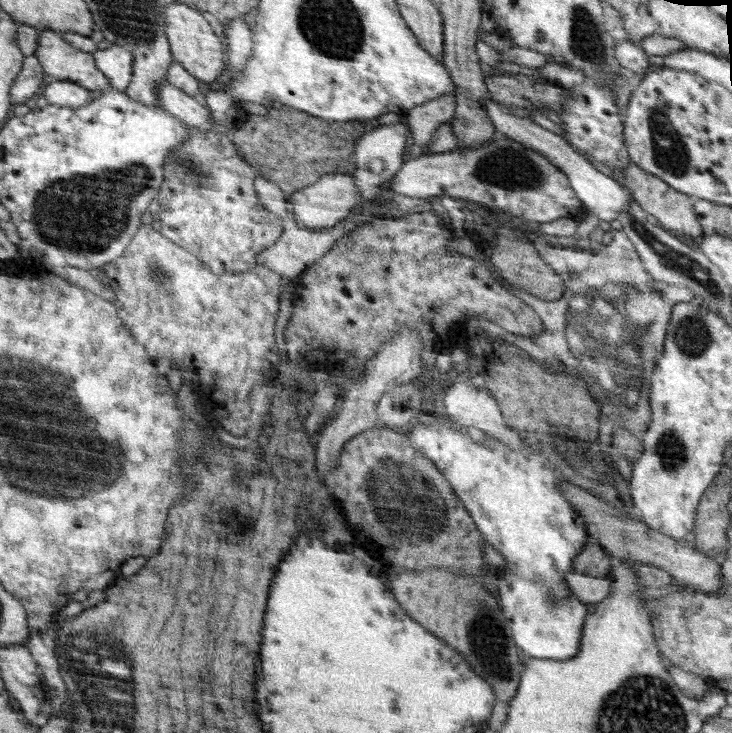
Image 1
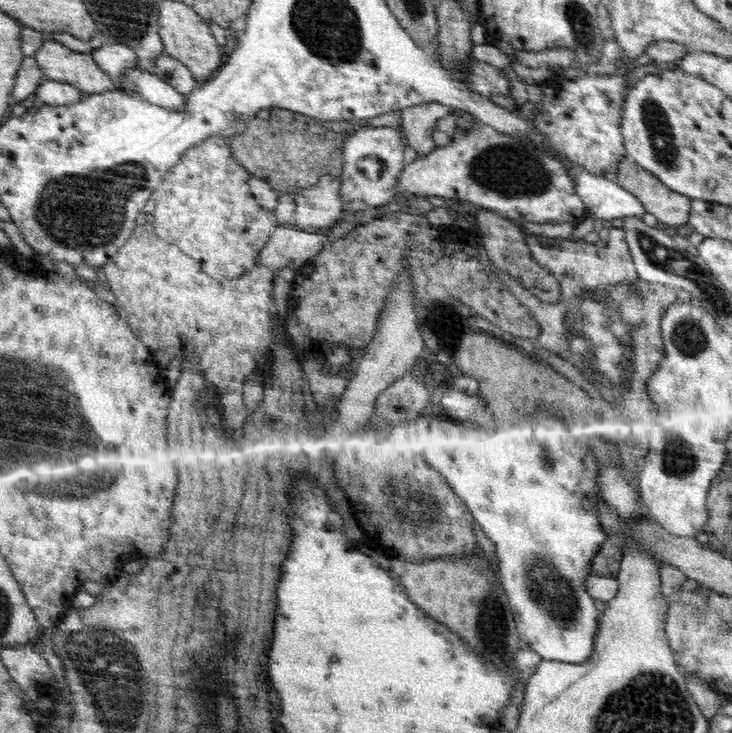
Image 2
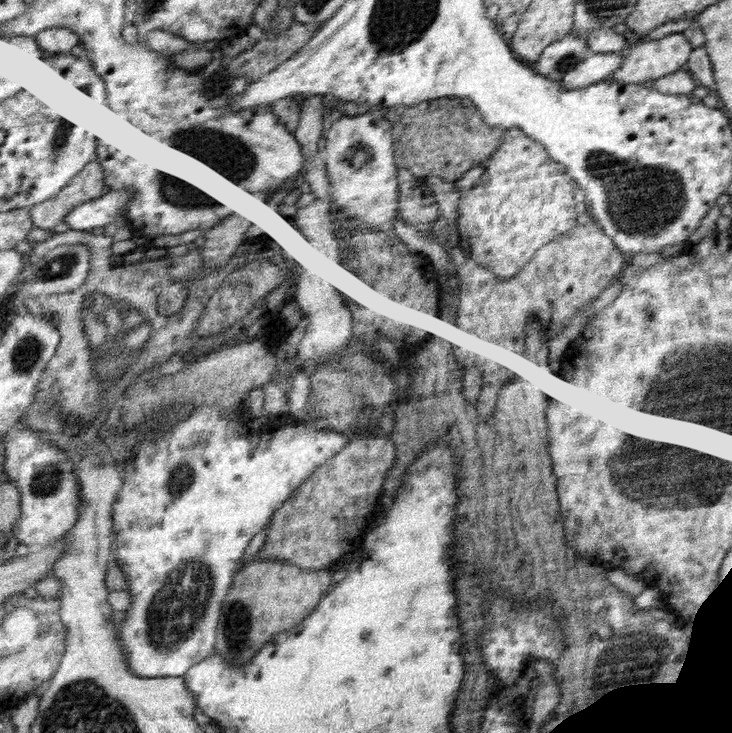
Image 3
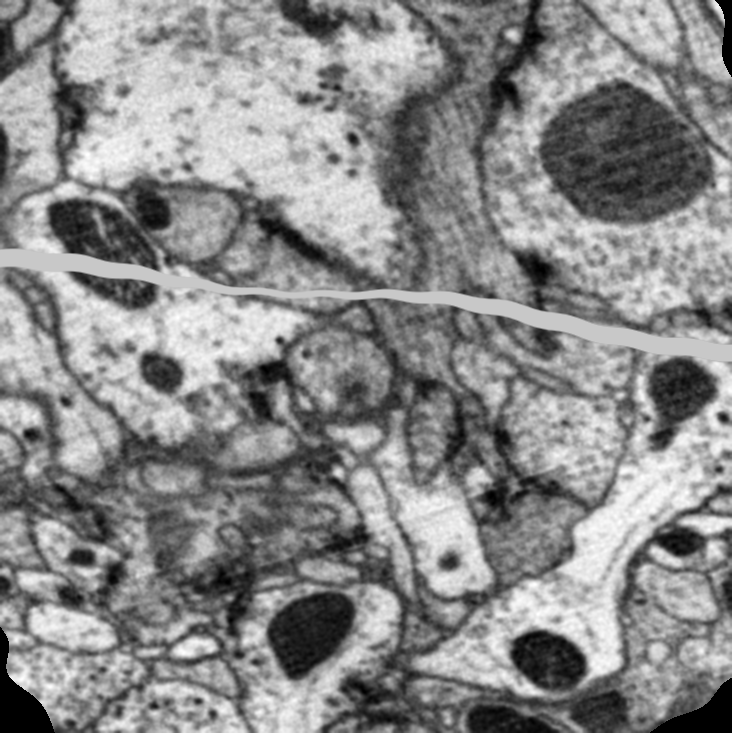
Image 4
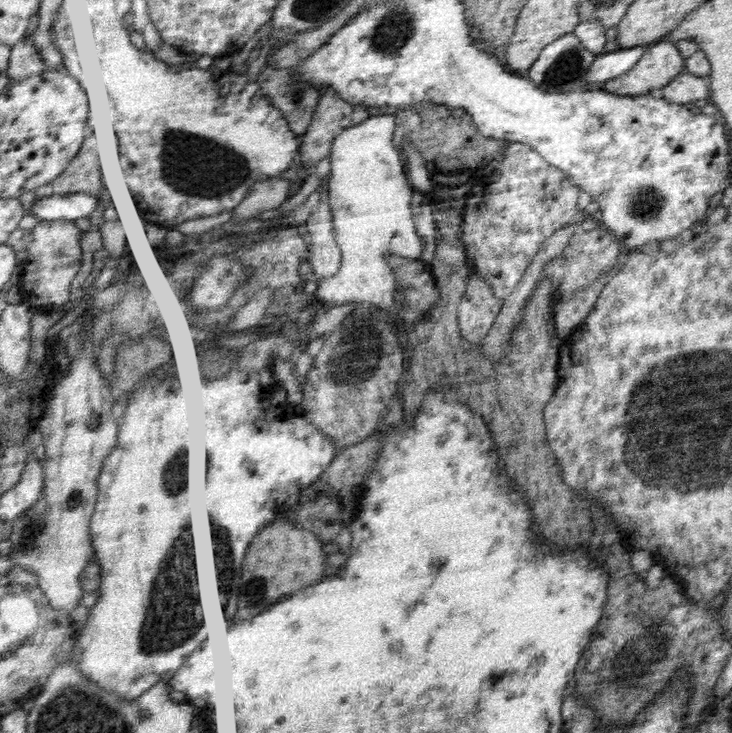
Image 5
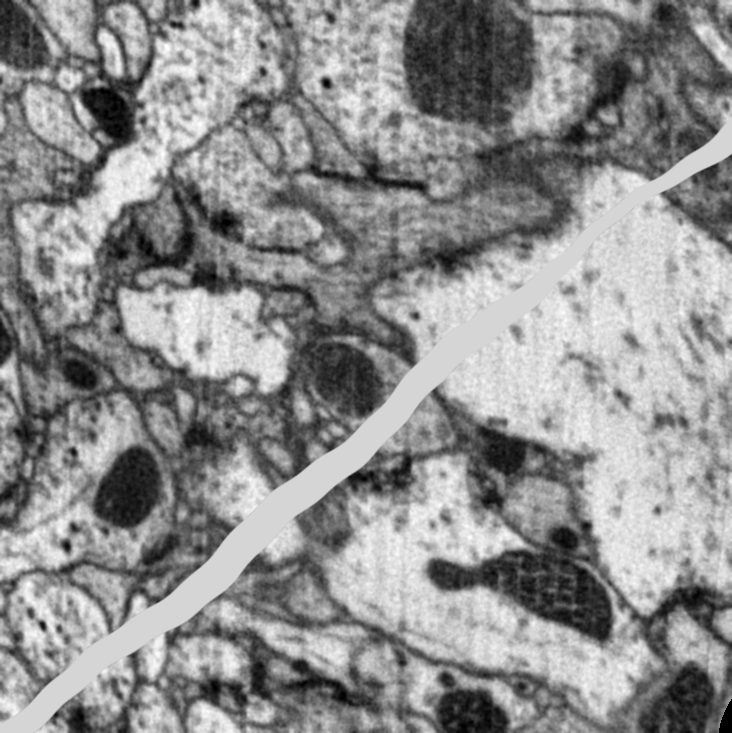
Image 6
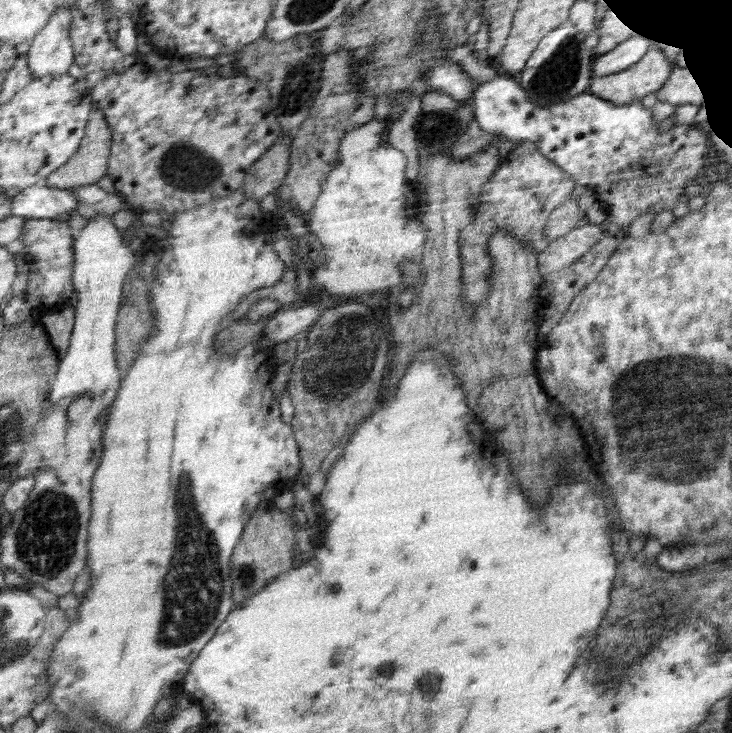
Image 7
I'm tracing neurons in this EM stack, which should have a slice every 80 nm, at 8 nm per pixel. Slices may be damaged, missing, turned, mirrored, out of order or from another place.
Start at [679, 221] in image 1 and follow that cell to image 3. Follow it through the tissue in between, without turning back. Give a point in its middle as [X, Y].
[86, 184]

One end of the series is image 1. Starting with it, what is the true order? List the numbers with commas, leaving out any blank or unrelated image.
1, 2, 3, 4, 5, 6, 7

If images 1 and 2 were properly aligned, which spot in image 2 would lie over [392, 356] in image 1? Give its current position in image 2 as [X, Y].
[387, 357]

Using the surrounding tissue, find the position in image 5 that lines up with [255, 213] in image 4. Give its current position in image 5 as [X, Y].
[347, 549]

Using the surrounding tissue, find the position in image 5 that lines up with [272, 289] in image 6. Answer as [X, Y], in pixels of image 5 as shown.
[428, 263]

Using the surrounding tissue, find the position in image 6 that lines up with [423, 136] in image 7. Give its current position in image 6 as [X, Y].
[144, 256]

